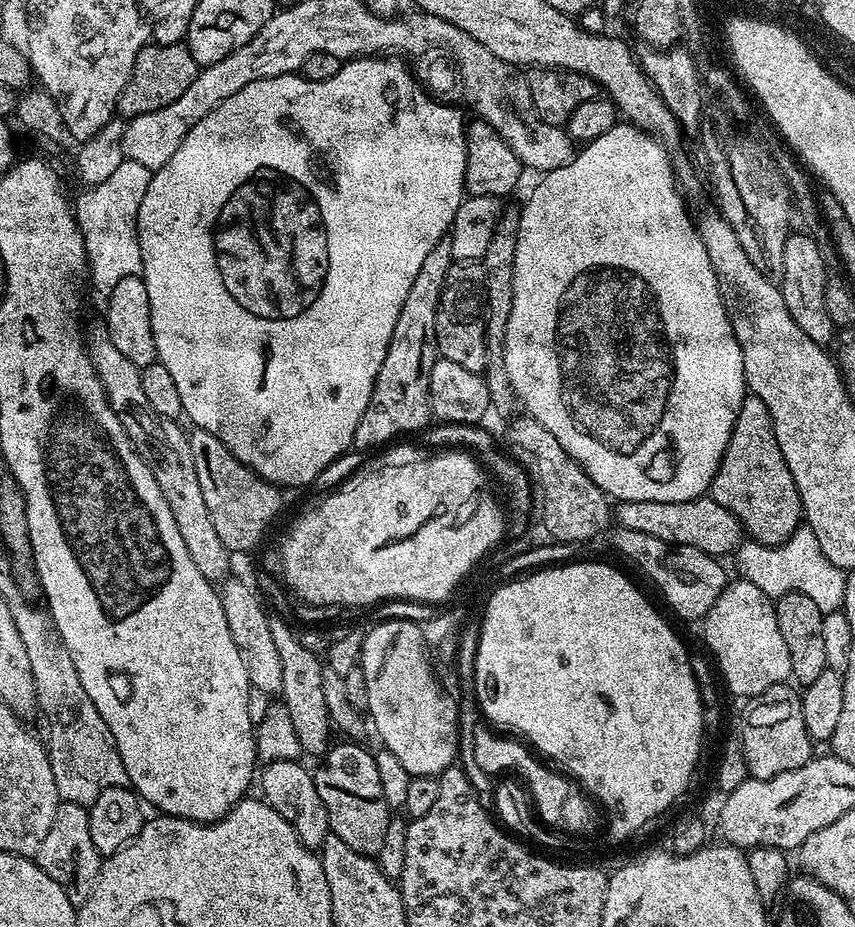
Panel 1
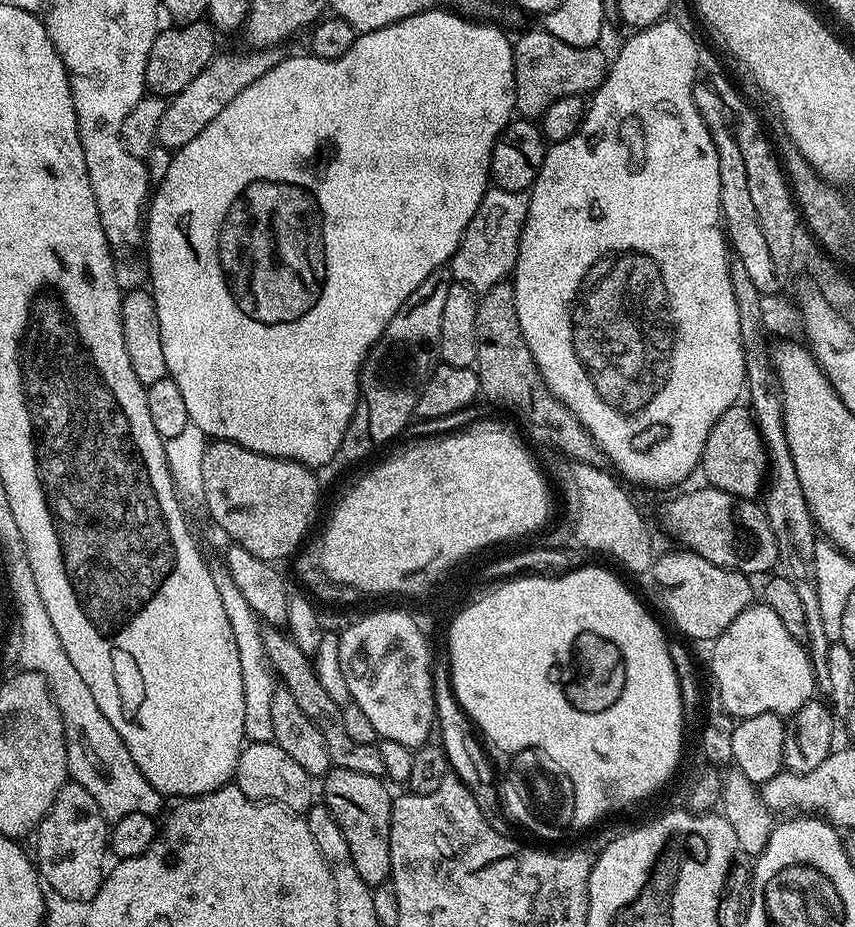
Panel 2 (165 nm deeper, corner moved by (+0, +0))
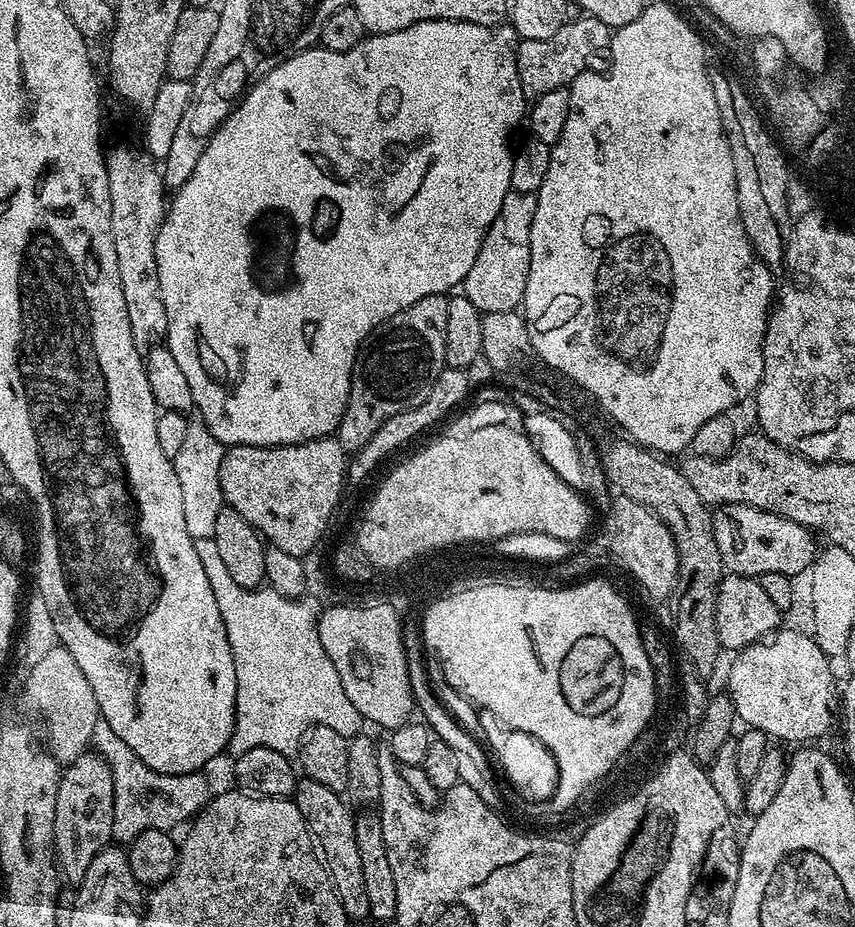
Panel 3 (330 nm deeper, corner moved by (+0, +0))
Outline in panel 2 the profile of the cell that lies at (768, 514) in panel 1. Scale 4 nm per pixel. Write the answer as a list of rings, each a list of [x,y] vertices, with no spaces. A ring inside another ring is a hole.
[[[747,403],[731,404],[726,414],[722,414],[718,422],[714,422],[706,438],[699,467],[702,472],[704,468],[704,476],[708,479],[705,481],[711,487],[726,490],[726,494],[734,494],[744,500],[756,500],[765,491],[766,481],[769,479],[767,450]]]

